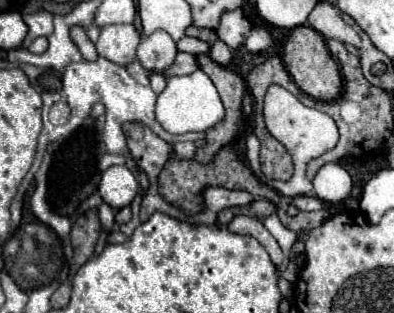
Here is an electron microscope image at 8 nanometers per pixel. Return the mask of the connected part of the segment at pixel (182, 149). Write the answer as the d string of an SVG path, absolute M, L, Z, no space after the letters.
M173 143L173 149L179 159L193 159L197 147L193 143Z

